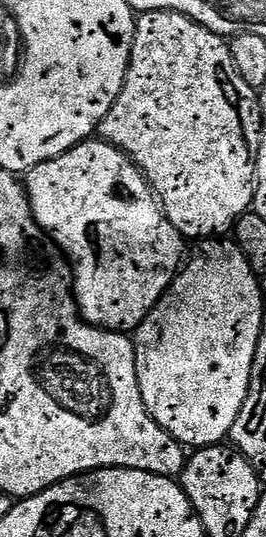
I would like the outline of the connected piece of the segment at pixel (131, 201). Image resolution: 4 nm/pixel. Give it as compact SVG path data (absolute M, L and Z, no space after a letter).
M84 141L59 158L32 168L24 185L38 227L61 251L72 271L73 296L83 321L104 330L133 332L178 277L188 242L162 211L162 203L138 165L111 142L94 141Z

